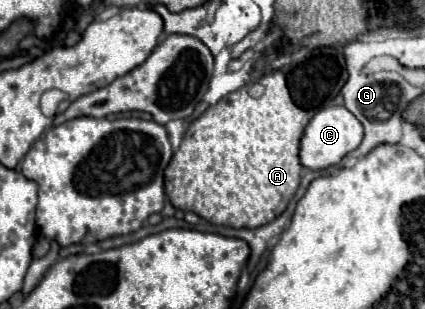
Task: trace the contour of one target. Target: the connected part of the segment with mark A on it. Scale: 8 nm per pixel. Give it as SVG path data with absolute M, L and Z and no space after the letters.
M319 48L317 52L303 56L303 60L261 76L259 82L263 85L254 83L253 92L250 84L227 94L191 122L179 150L165 168L165 190L175 208L195 212L211 224L233 228L259 228L273 222L287 208L301 180L303 166L299 162L299 140L305 126L317 110L331 106L347 82L343 48Z

